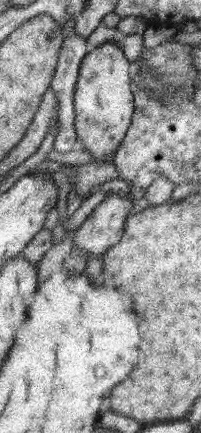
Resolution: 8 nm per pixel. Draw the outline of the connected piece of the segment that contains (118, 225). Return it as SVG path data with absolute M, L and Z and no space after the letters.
M108 192L102 201L88 218L84 220L73 232L73 244L83 256L88 259L90 256L95 258L102 257L103 253L113 245L116 245L122 237L126 218L130 215L133 207L133 199L130 196L123 196L119 193Z

